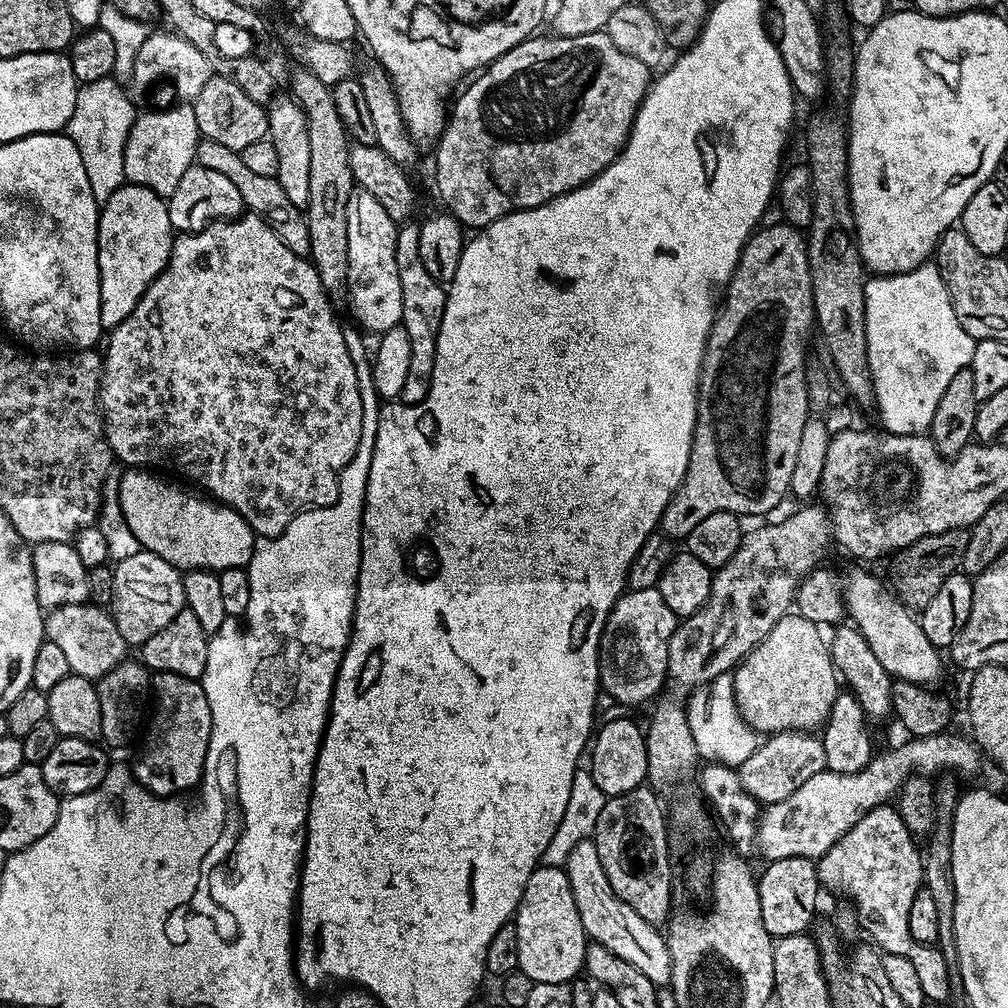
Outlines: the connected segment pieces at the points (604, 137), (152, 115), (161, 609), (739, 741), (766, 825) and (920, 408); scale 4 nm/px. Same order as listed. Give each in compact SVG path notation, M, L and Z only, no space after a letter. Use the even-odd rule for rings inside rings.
M607 31L578 34L578 38L556 36L551 38L552 40L539 36L523 40L518 46L514 46L509 52L492 61L475 77L477 80L457 98L456 105L453 108L451 105L444 132L434 145L434 151L436 151L436 192L440 195L441 202L445 204L441 205L455 216L465 229L483 230L506 214L542 206L556 196L573 192L575 188L580 188L588 183L593 176L606 170L606 166L610 166L610 162L624 149L632 121L636 119L636 110L650 87L649 65L638 62L638 58L632 58L630 54L618 50L618 46L614 46Z
M180 102L177 105L177 108L168 108L165 112L141 111L132 123L124 151L125 181L146 186L154 190L154 194L165 198L178 190L178 182L182 182L182 174L186 174L188 167L194 163L196 146L202 139L192 104Z
M141 550L132 557L119 561L112 576L112 596L116 599L114 619L125 645L143 646L162 626L170 626L179 612L185 611L184 578L166 558Z
M725 674L716 680L705 684L693 691L686 703L690 734L698 746L701 757L708 762L717 762L729 766L738 766L754 754L762 743L761 733L752 728L744 720L743 713L736 705L736 691L732 685L732 676Z
M876 755L861 772L819 772L814 774L814 778L802 782L790 798L767 805L756 832L758 852L760 848L768 862L795 856L819 861L826 850L830 850L830 846L834 846L834 842L838 842L842 834L850 831L870 809L887 805L891 801L888 799L899 793L896 780L900 780L900 768L896 768L896 756L892 756L892 760L884 760L884 764L892 764L892 768L888 768L888 776L880 772L880 760Z
M925 262L909 272L895 272L892 276L873 275L864 285L865 294L865 334L866 350L868 351L869 370L872 374L873 390L876 394L875 407L880 410L884 418L884 428L896 436L915 436L929 431L934 412L938 407L938 402L942 401L943 394L950 382L954 382L954 376L963 368L969 367L972 363L972 355L976 349L976 341L971 334L964 329L962 322L958 322L958 314L952 305L952 299L948 293L948 286L944 281L940 269L935 263Z

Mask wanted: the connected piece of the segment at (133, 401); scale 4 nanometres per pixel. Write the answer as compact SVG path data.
M245 214L235 220L218 220L207 224L200 232L185 232L177 235L172 242L172 253L168 259L168 264L158 274L158 278L154 278L154 282L150 282L146 294L142 294L138 306L134 306L132 313L118 327L111 329L106 336L108 349L103 349L102 352L104 375L100 382L100 406L104 418L104 436L108 439L108 447L111 448L113 457L119 463L121 460L122 463L128 464L124 466L147 466L152 470L173 468L174 471L181 472L182 475L189 476L192 480L197 480L205 488L205 490L203 489L205 493L213 492L213 494L208 494L215 497L219 503L227 504L229 508L233 508L251 526L253 533L260 538L280 536L299 512L309 512L311 508L325 508L333 504L340 496L342 470L354 458L354 450L358 450L358 442L362 434L362 410L366 407L366 400L360 397L360 376L356 373L356 364L352 361L351 350L348 349L348 340L344 337L344 332L340 329L335 314L332 313L332 307L334 307L333 301L324 292L322 282L319 281L316 267L311 259L294 254L294 250L287 248L283 238L272 229L271 224L264 219L263 215Z

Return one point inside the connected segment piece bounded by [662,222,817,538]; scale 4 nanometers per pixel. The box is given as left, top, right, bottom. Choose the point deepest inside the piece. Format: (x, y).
(753, 403)

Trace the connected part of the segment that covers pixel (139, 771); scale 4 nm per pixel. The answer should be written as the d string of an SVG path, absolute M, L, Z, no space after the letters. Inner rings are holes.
M158 672L151 677L150 688L154 693L154 704L156 700L156 713L152 716L152 725L148 728L148 737L144 740L144 756L140 756L134 763L134 775L139 780L143 788L153 792L156 796L163 796L165 798L176 798L181 794L179 792L188 792L197 787L200 781L204 779L204 763L206 762L206 754L208 753L208 743L210 742L210 730L212 729L212 719L210 718L210 702L206 702L206 694L204 693L204 686L200 680L191 680L190 678L182 678L178 674L170 674L169 672Z

